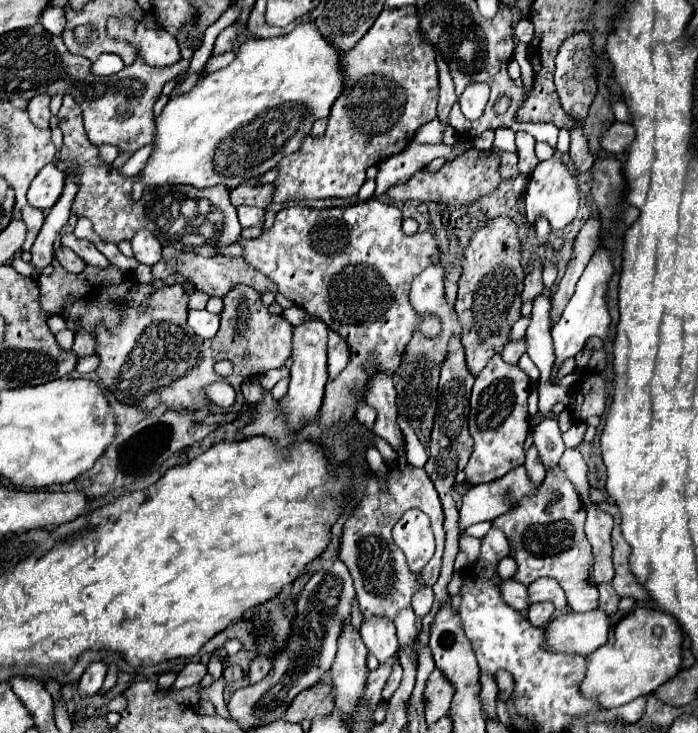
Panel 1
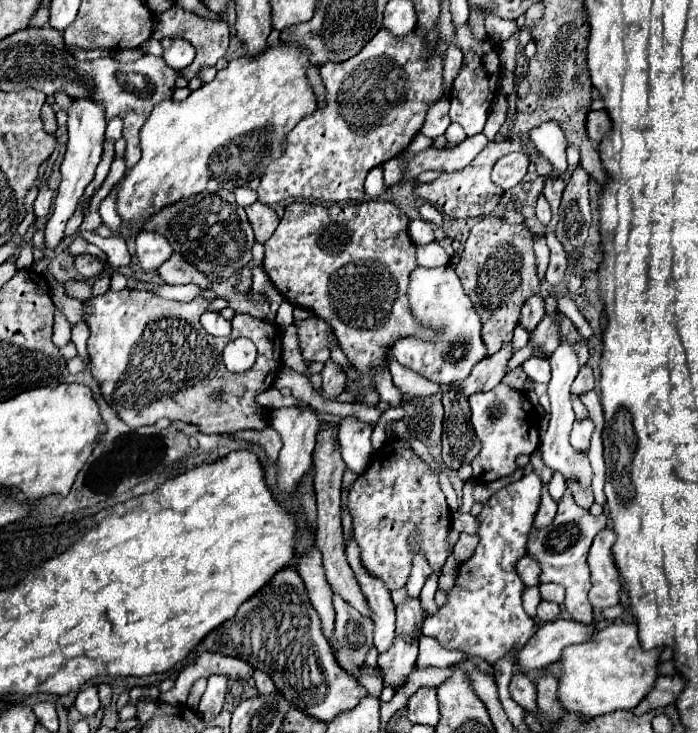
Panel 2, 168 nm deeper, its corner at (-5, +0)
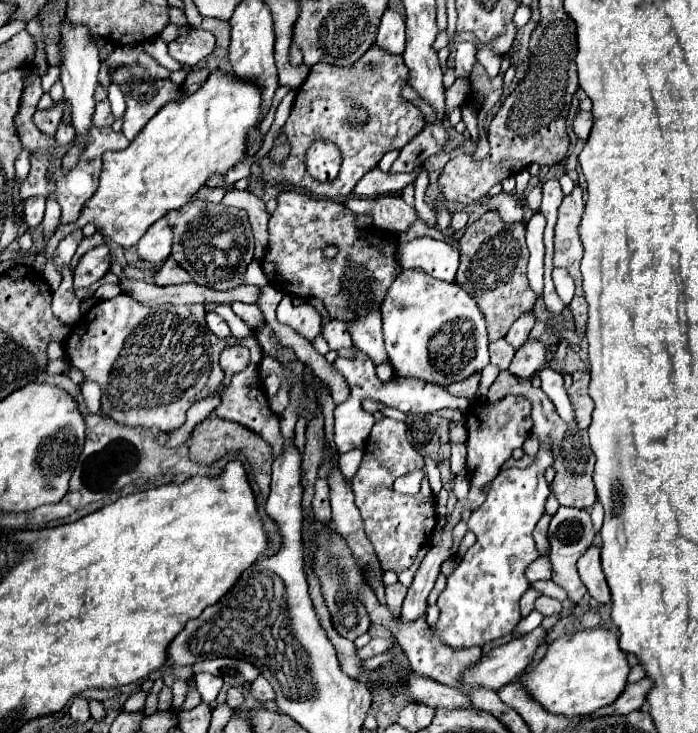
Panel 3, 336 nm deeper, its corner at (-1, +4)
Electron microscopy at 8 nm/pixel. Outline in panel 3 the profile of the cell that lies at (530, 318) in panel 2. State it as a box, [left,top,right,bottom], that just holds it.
[504,312,534,350]

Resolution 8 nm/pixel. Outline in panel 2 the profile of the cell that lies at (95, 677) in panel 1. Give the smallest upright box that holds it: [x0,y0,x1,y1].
[76,686,100,716]

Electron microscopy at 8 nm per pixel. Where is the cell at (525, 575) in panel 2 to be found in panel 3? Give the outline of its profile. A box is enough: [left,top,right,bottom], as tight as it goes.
[526,556,552,582]

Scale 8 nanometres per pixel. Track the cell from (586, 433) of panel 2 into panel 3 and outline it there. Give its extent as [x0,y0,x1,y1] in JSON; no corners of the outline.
[536,368,574,422]

